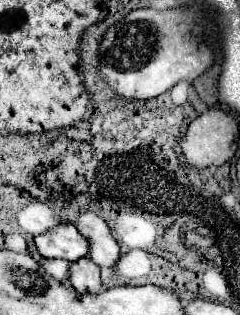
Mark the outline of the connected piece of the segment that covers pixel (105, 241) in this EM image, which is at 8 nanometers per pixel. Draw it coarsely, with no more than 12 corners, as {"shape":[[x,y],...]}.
{"shape":[[86,212],[76,226],[90,240],[90,258],[110,272],[120,246],[98,214]]}

